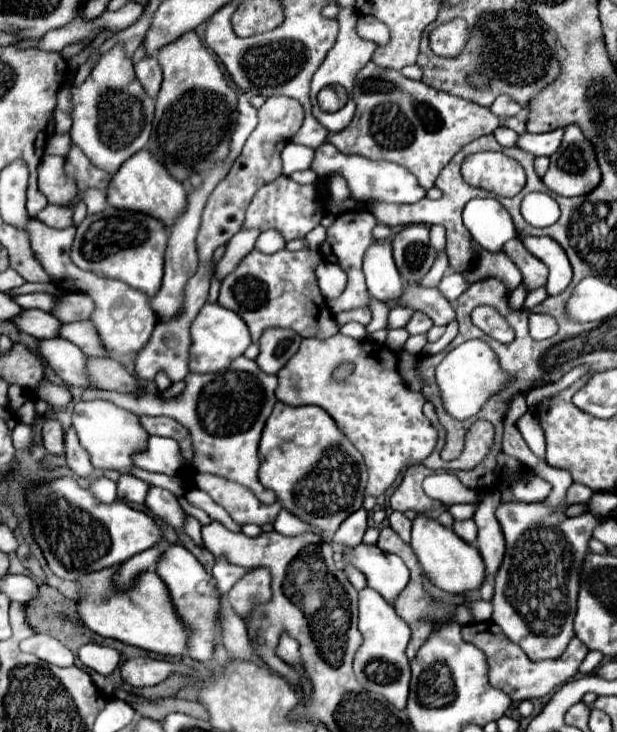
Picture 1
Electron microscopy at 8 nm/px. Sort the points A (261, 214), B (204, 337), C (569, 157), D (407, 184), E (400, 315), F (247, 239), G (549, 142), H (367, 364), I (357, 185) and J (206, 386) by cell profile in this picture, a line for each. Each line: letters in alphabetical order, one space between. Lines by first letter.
A
B
C
D I
E
F
G
H
J

